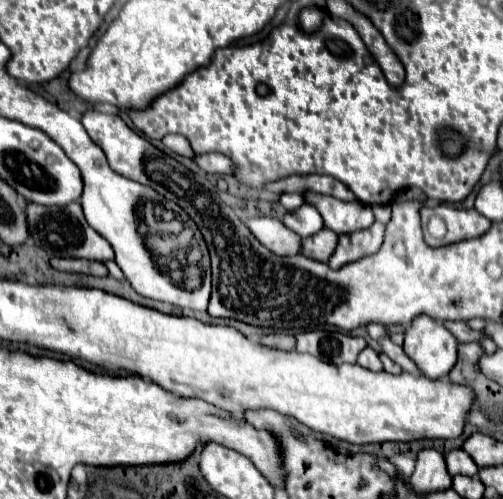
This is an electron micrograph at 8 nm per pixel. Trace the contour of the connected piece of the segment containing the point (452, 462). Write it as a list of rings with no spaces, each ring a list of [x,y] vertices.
[[[452,450],[450,454],[446,454],[446,464],[448,464],[448,472],[450,476],[456,474],[464,474],[464,476],[478,476],[478,466],[476,462],[472,462],[470,454],[464,450]]]

